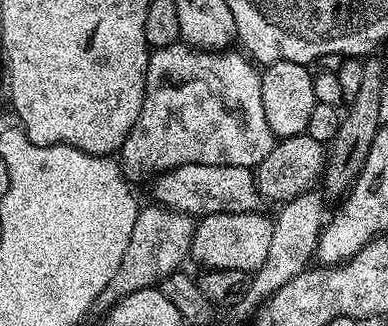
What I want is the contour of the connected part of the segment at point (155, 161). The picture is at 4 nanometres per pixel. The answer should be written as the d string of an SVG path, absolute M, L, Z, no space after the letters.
M240 52L236 58L222 58L222 62L214 62L214 66L210 66L210 74L218 74L218 78L198 78L198 82L190 82L190 86L182 86L182 90L154 90L150 98L144 96L140 116L136 116L136 124L132 124L132 132L128 132L120 151L122 174L127 182L137 184L145 178L153 179L184 164L257 168L260 160L272 152L276 139L268 128L268 120L264 120L259 67Z

